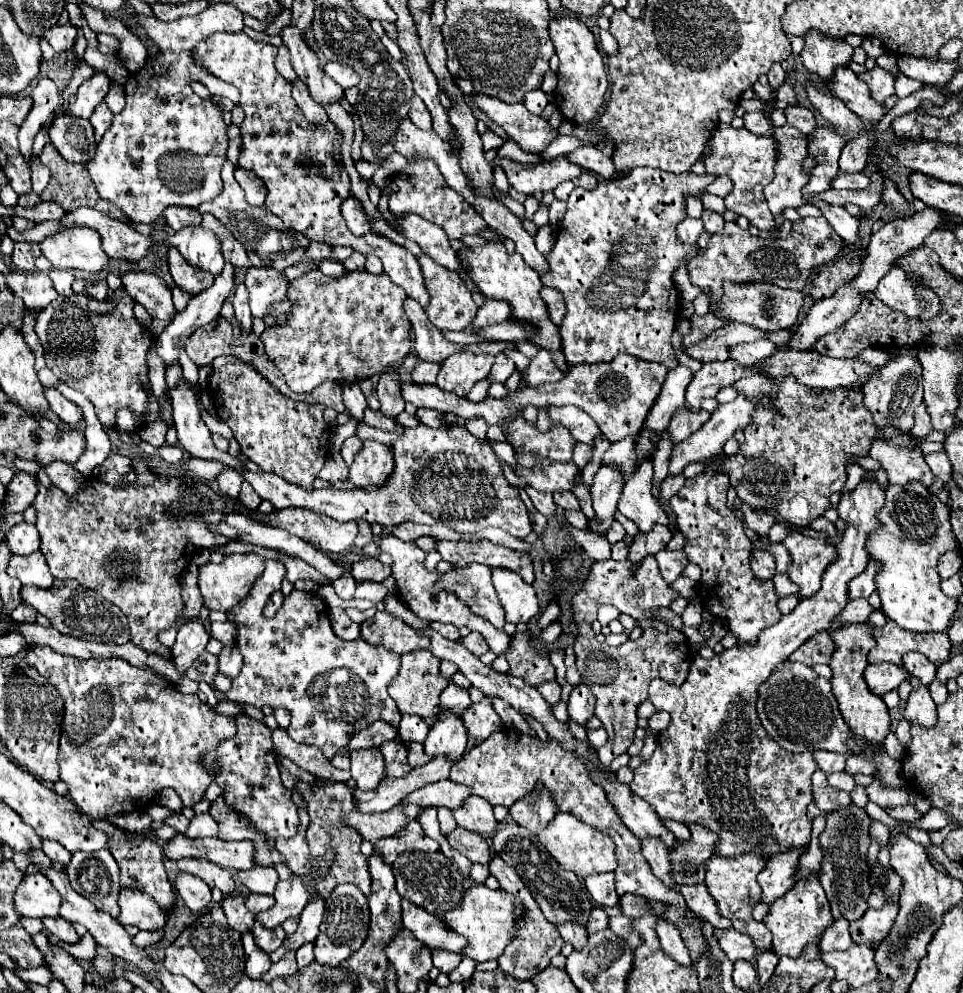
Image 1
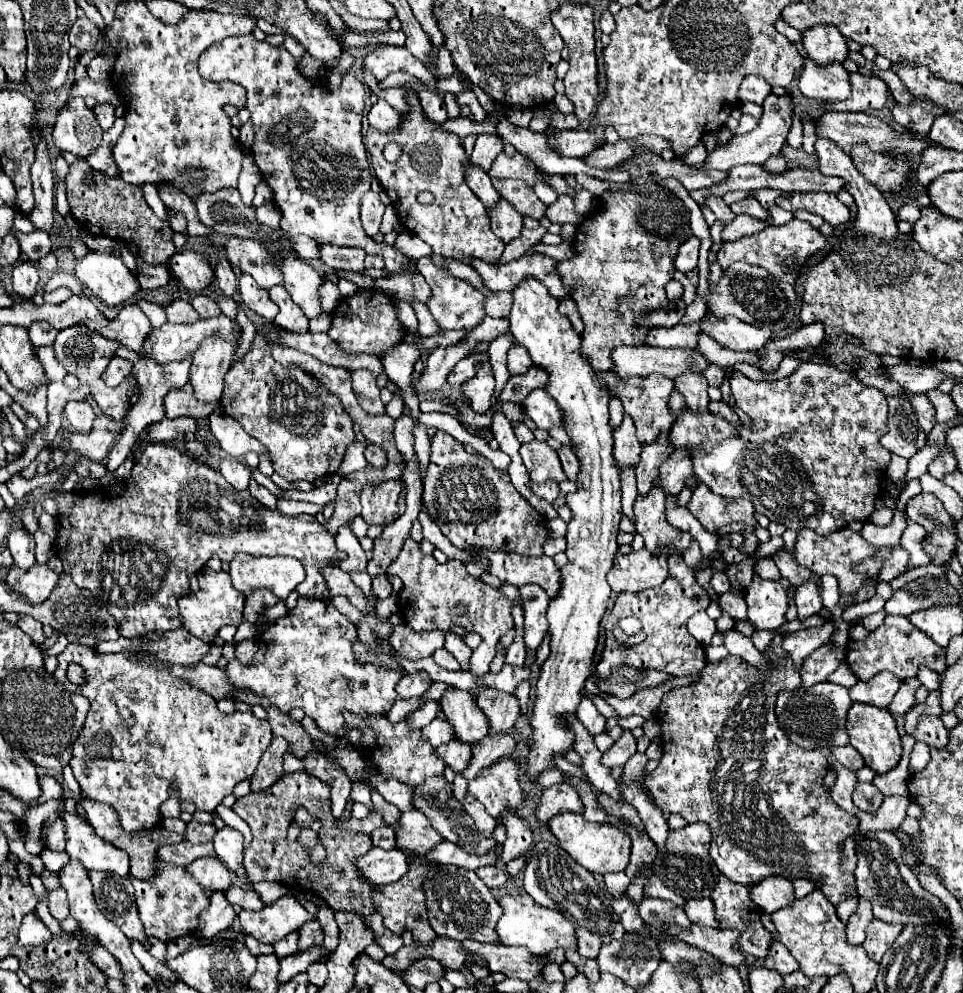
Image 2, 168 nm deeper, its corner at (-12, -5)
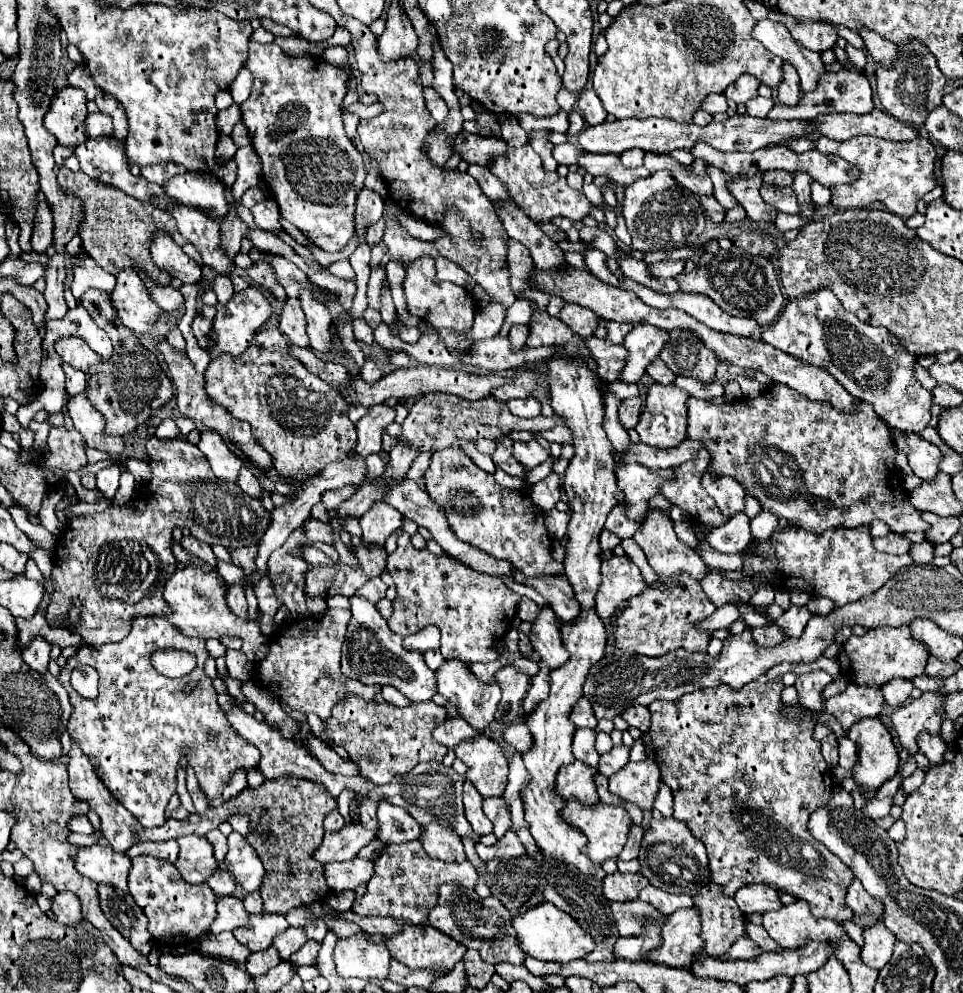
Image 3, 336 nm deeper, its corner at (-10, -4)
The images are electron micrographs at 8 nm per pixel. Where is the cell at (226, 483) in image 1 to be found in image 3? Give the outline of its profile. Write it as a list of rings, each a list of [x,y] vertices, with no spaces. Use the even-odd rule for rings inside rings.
[[[202,430],[198,448],[202,450],[206,460],[210,462],[210,468],[216,474],[216,478],[236,482],[238,470],[244,466],[244,460],[228,448],[226,440],[218,432]]]

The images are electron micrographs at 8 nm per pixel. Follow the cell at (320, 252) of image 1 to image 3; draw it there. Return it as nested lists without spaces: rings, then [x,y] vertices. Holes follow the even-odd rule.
[[[262,200],[260,204],[256,204],[254,208],[250,208],[252,216],[254,216],[254,222],[258,228],[262,230],[270,230],[274,232],[274,228],[280,228],[280,222],[278,222],[278,204],[272,202],[272,200]]]

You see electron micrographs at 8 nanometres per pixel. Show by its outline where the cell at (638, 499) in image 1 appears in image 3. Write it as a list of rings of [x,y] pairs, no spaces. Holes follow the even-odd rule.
[[[650,510],[646,514],[646,524],[640,526],[640,530],[634,534],[634,542],[644,550],[650,566],[654,568],[654,572],[662,578],[672,580],[674,584],[682,584],[680,582],[680,574],[688,574],[694,580],[702,580],[708,572],[706,564],[702,562],[702,558],[698,558],[698,554],[694,554],[692,548],[688,548],[686,544],[682,544],[674,532],[672,520],[664,514],[660,514],[660,510]]]

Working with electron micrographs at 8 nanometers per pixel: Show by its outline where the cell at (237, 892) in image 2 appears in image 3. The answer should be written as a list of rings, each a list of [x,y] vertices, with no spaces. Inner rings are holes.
[[[218,868],[214,870],[214,874],[210,874],[210,878],[206,880],[206,884],[218,894],[218,896],[230,896],[236,892],[236,884],[232,880],[232,876],[228,874],[228,870]]]

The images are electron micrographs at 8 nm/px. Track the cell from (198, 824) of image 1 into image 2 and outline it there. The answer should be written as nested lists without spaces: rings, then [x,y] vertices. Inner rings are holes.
[[[224,825],[222,829],[216,831],[214,835],[214,851],[222,859],[222,863],[236,873],[238,879],[246,875],[242,867],[242,833],[236,831],[234,827]]]

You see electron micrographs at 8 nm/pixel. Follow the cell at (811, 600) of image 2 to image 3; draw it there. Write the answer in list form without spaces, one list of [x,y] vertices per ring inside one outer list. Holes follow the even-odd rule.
[[[790,606],[790,610],[786,610],[774,624],[790,638],[798,638],[802,636],[804,628],[806,628],[806,622],[810,620],[810,610],[806,606]]]

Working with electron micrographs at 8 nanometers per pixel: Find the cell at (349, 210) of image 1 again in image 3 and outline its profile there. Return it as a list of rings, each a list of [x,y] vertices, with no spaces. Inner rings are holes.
[[[362,188],[356,202],[356,222],[362,226],[370,226],[382,218],[384,212],[384,200],[378,192],[370,188]]]

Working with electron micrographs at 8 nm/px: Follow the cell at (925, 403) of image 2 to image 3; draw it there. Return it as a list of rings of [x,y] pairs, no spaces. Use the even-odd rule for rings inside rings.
[[[820,288],[802,298],[788,298],[782,314],[760,336],[766,344],[830,372],[852,396],[870,402],[890,428],[920,432],[930,422],[932,394],[914,374],[916,356],[902,350],[902,342],[886,328],[870,326],[846,312],[836,294]]]

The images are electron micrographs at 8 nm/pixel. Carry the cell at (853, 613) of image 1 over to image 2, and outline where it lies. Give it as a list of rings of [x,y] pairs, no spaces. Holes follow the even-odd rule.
[[[828,621],[820,627],[808,627],[808,629],[800,629],[794,631],[788,639],[784,639],[784,649],[792,655],[796,667],[802,665],[802,661],[820,645],[830,643],[830,639],[836,635],[836,623]]]

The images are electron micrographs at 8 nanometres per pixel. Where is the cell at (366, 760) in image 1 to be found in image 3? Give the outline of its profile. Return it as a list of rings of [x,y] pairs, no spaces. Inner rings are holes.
[[[380,802],[378,820],[380,820],[380,828],[376,836],[384,844],[392,844],[392,842],[400,844],[400,842],[418,840],[418,834],[422,834],[422,826],[410,814],[406,814],[406,810],[392,806],[388,802]]]

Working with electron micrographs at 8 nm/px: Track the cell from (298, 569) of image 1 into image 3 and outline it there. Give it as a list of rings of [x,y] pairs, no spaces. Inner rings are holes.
[[[352,596],[352,620],[346,632],[346,644],[342,646],[340,670],[348,678],[360,680],[364,684],[390,684],[396,686],[412,702],[428,702],[436,694],[434,672],[426,666],[422,654],[416,650],[406,650],[402,646],[402,636],[388,628],[388,622],[380,616],[374,604],[364,598]]]

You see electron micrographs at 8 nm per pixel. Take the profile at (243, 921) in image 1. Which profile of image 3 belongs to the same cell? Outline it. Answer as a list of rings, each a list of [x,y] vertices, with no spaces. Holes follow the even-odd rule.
[[[270,946],[268,950],[262,950],[262,952],[254,952],[248,956],[248,962],[246,962],[246,972],[250,976],[262,976],[266,974],[268,970],[272,970],[274,966],[278,966],[278,962],[282,962],[282,958],[278,956],[278,950],[274,946]]]

